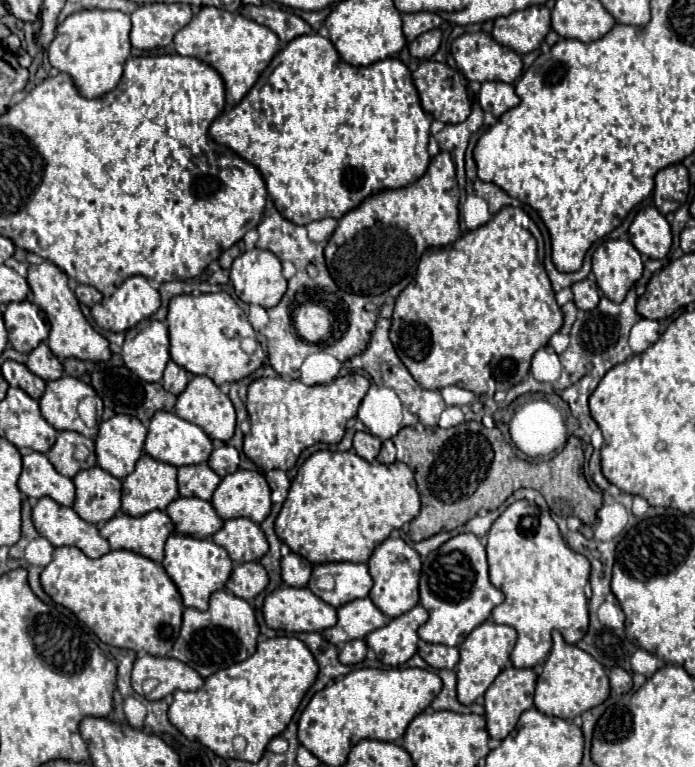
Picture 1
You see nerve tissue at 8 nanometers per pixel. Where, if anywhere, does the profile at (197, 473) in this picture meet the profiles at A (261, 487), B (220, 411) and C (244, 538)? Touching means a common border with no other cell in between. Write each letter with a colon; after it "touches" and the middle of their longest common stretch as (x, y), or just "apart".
A: touches (215, 489)
B: apart
C: apart

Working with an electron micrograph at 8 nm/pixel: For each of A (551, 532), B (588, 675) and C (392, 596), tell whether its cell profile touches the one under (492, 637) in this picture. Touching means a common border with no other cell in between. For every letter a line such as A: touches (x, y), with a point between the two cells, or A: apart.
A: touches (516, 635)
B: apart
C: apart

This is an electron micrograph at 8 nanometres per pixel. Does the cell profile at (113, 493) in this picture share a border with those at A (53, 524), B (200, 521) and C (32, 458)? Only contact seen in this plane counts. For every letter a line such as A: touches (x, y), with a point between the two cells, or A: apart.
A: touches (83, 519)
B: apart
C: touches (75, 491)

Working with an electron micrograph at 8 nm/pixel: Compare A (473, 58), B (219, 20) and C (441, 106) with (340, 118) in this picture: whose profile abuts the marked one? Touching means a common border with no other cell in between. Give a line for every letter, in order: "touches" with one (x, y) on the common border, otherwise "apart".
A: apart
B: touches (257, 80)
C: touches (419, 97)

